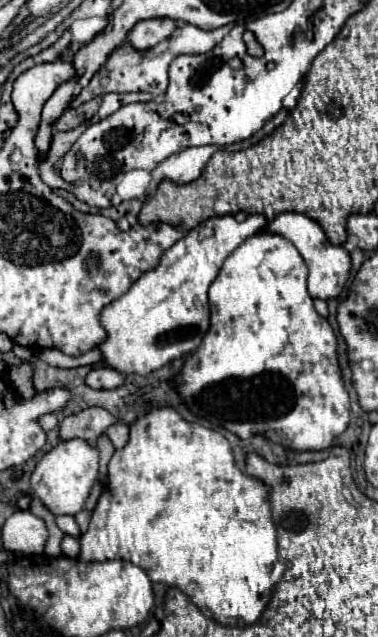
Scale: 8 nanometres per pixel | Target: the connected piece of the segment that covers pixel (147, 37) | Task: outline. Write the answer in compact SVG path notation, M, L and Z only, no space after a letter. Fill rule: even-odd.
M152 18L152 20L140 20L130 32L128 32L128 42L132 48L144 52L158 42L170 38L170 34L176 30L174 20L170 18Z

